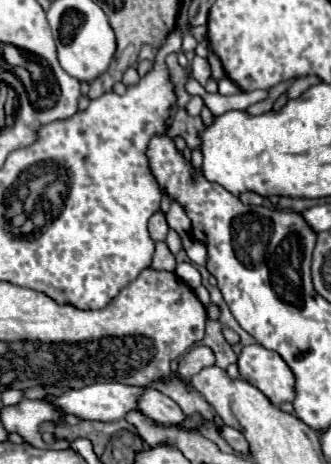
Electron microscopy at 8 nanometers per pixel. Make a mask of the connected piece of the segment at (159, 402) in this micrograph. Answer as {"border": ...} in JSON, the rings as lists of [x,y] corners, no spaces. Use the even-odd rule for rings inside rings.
{"border":[[[156,388],[142,390],[142,400],[138,400],[138,410],[160,424],[182,424],[186,418],[180,406]]]}

